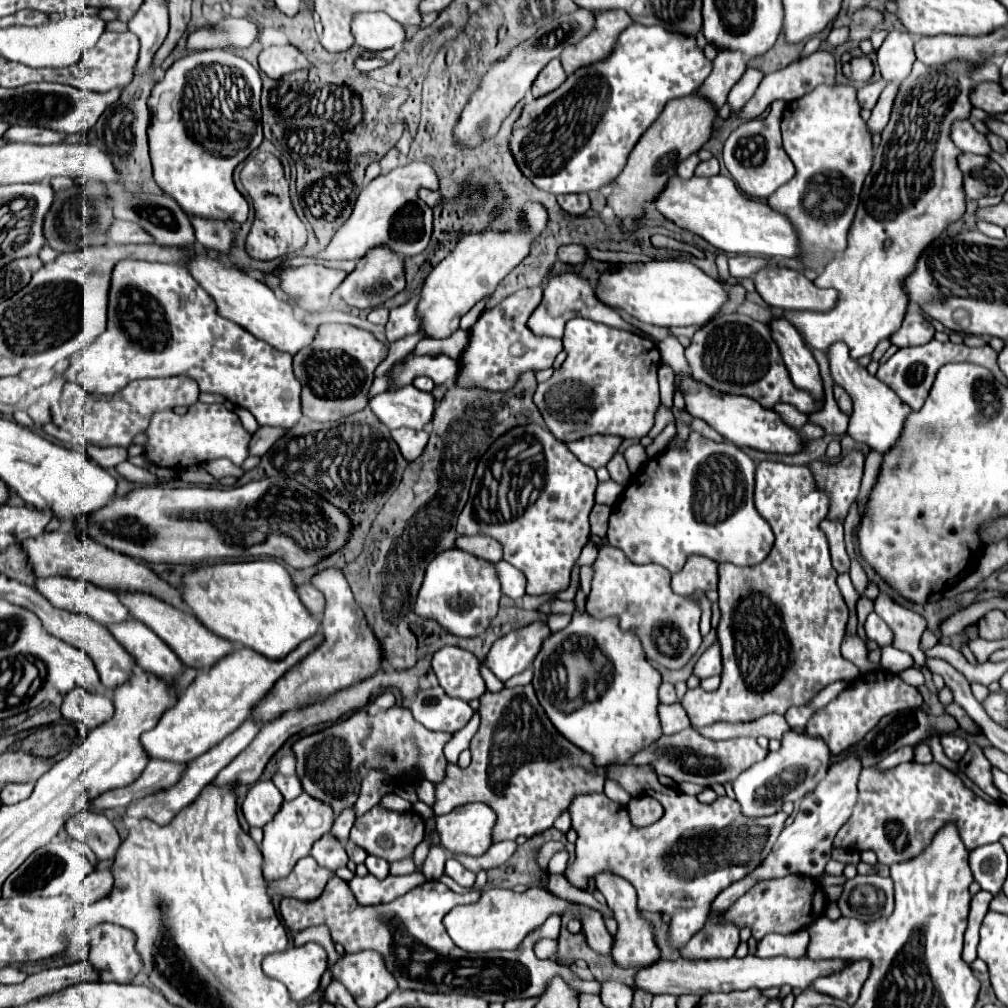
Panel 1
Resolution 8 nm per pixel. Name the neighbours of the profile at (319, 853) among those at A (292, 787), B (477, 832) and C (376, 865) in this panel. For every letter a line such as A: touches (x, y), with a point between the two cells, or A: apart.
A: apart
B: apart
C: apart

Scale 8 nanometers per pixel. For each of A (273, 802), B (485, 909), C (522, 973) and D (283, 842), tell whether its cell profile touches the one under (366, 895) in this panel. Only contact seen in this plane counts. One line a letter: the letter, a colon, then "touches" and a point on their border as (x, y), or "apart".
A: apart
B: apart
C: touches (380, 903)
D: apart

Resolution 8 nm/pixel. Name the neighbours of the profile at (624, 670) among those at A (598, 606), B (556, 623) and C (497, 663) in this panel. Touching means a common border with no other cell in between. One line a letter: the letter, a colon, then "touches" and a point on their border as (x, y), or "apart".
A: touches (626, 631)
B: touches (565, 626)
C: touches (540, 650)

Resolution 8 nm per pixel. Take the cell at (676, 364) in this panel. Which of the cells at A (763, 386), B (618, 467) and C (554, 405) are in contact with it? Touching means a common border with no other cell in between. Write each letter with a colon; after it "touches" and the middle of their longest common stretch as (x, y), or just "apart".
A: touches (688, 362)
B: apart
C: touches (659, 352)

